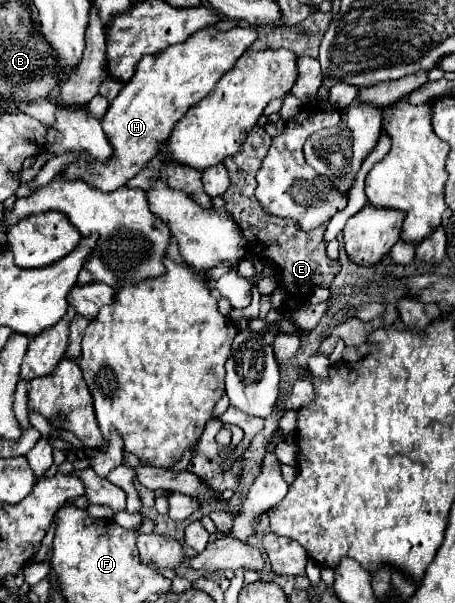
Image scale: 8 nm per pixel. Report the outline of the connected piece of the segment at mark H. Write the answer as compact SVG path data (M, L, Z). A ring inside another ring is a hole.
M202 28L194 32L186 42L174 44L160 54L144 56L136 74L124 84L120 94L110 102L106 116L102 118L102 128L114 148L112 160L108 164L94 162L84 152L78 154L78 162L70 164L62 178L82 178L96 184L104 192L114 192L134 178L148 162L160 152L164 142L170 138L174 124L186 114L186 110L204 98L216 82L236 64L236 60L254 44L258 30L254 28L232 28L228 32L216 28ZM92 162L94 166L88 166Z

